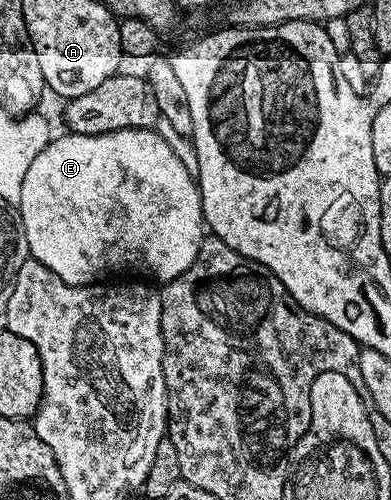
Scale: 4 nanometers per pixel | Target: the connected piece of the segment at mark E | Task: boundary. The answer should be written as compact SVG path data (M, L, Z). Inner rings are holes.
M135 128L134 130L107 132L97 136L63 135L57 135L50 141L42 150L42 154L38 154L38 158L34 158L34 162L30 162L30 170L26 170L26 178L22 178L22 198L18 211L31 259L42 262L42 266L46 266L46 270L54 270L54 274L58 274L58 278L62 278L62 282L74 286L99 284L109 278L119 277L116 276L119 272L141 272L144 278L167 282L178 278L186 270L190 270L190 266L201 259L200 247L206 235L206 225L200 201L200 185L195 175L190 170L186 170L186 166L182 166L178 154L174 154L174 150L170 150L170 146L160 137L159 132L151 128Z

